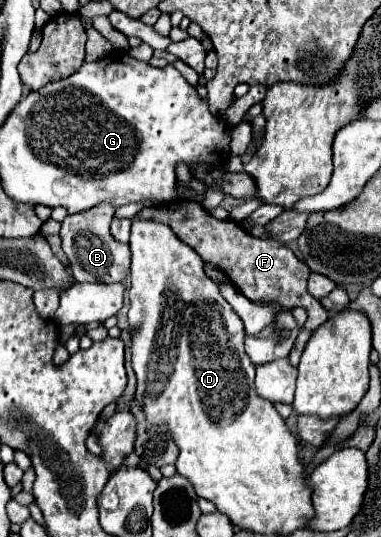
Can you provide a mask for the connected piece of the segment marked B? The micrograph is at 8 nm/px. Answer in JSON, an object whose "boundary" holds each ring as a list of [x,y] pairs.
{"boundary":[[[101,204],[93,210],[67,216],[61,222],[59,236],[63,240],[63,252],[69,258],[69,268],[71,268],[71,274],[77,282],[111,284],[111,282],[125,280],[125,276],[129,272],[129,264],[131,264],[131,252],[129,252],[127,244],[113,240],[113,236],[109,232],[109,224],[113,220],[113,214],[115,214],[115,210],[111,204]]]}

